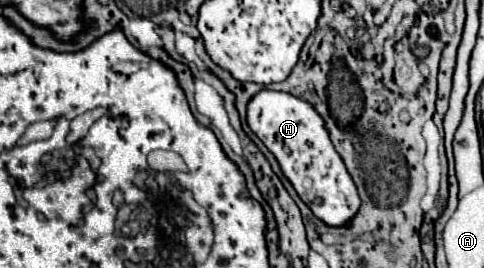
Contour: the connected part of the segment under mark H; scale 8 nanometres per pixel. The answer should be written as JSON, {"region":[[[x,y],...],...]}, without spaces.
{"region":[[[262,89],[246,107],[246,121],[256,137],[268,147],[268,151],[280,163],[282,173],[296,189],[298,197],[312,209],[312,213],[326,225],[346,225],[360,207],[360,197],[350,179],[344,161],[336,153],[328,131],[324,129],[322,117],[314,107],[290,93]]]}

